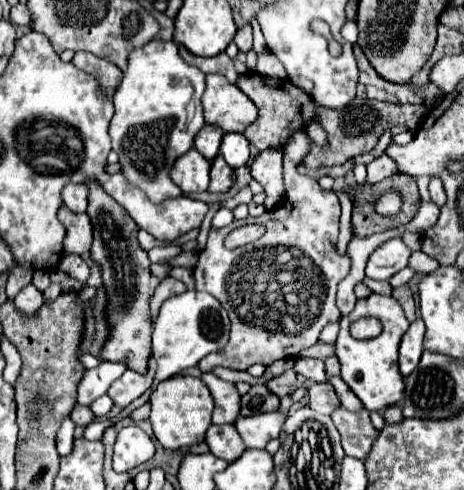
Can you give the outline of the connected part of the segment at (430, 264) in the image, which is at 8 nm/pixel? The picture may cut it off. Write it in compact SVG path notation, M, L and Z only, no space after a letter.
M413 253L409 267L413 267L417 273L431 273L435 269L439 269L439 263L435 259L429 259L425 253Z

